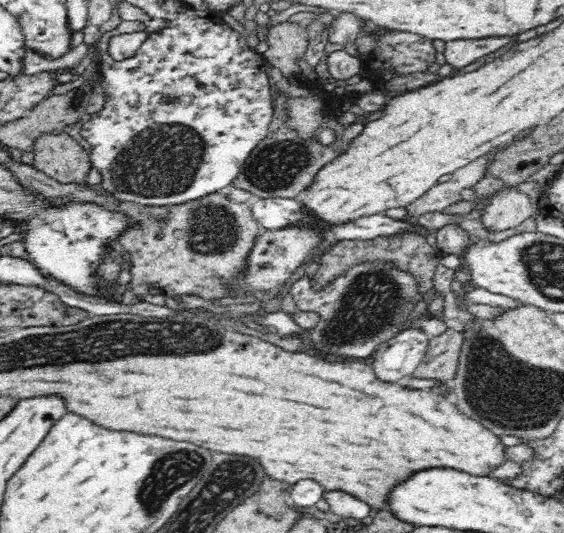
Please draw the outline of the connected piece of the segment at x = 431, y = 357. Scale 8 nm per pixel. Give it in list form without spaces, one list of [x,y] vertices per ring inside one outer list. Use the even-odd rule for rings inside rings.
[[[453,329],[429,339],[427,352],[420,366],[413,372],[414,377],[436,378],[441,382],[452,380],[457,374],[464,335]]]

